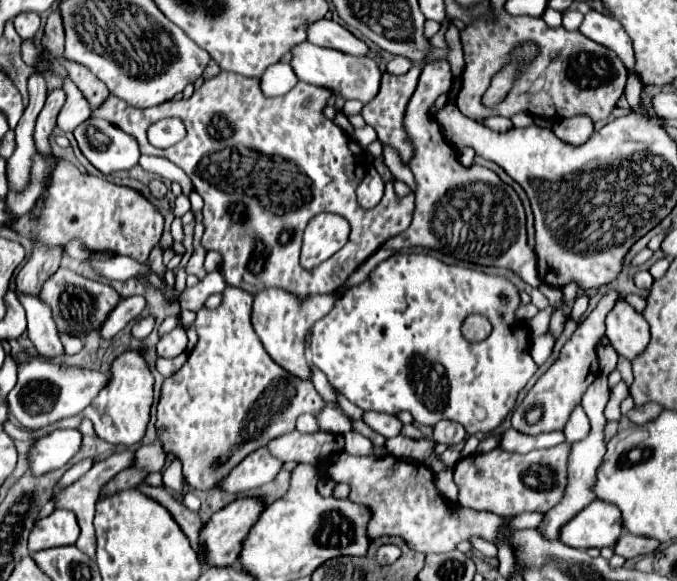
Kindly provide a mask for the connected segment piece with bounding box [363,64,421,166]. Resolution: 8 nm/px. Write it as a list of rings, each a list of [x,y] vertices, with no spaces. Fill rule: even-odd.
[[[417,64],[411,66],[411,70],[407,74],[401,74],[401,76],[391,76],[391,74],[383,74],[383,80],[381,80],[381,90],[379,94],[375,96],[375,102],[369,102],[365,108],[363,108],[363,118],[367,124],[371,124],[377,134],[379,134],[379,142],[383,146],[391,146],[397,150],[397,154],[401,156],[401,162],[407,166],[409,160],[413,158],[413,146],[411,146],[411,138],[407,138],[407,132],[403,130],[403,110],[407,106],[407,98],[411,98],[411,94],[415,92],[415,86],[417,86],[417,80],[419,80],[419,74],[421,74],[421,68]]]

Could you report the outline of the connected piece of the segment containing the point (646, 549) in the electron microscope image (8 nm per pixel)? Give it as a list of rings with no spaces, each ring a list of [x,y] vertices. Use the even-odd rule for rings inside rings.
[[[623,532],[615,544],[615,554],[629,560],[629,558],[637,558],[643,554],[651,554],[657,546],[659,542],[655,542],[655,538],[643,538],[643,536]]]

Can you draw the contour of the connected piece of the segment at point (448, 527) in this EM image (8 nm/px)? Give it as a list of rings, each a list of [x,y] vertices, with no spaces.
[[[347,452],[333,454],[329,458],[329,478],[337,482],[351,484],[349,498],[357,504],[369,506],[373,516],[369,522],[369,536],[401,536],[405,542],[423,554],[449,552],[461,540],[469,536],[481,536],[489,542],[497,542],[499,528],[507,518],[495,516],[491,512],[475,512],[465,506],[451,508],[451,504],[437,492],[433,482],[433,472],[423,464],[411,464],[397,460],[395,456],[351,456]]]

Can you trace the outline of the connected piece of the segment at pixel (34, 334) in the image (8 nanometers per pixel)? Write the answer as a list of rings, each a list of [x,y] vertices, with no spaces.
[[[15,282],[9,286],[27,312],[27,334],[39,354],[47,358],[61,358],[63,344],[59,340],[59,330],[51,318],[51,308],[39,298],[39,294],[27,294],[17,288]]]

